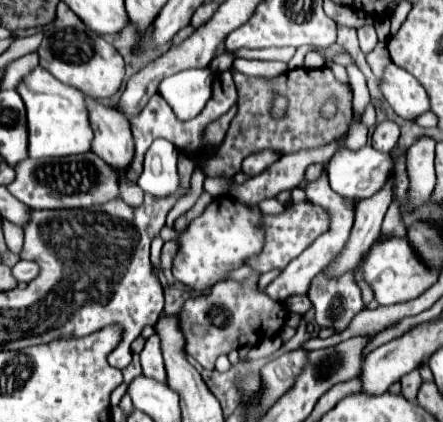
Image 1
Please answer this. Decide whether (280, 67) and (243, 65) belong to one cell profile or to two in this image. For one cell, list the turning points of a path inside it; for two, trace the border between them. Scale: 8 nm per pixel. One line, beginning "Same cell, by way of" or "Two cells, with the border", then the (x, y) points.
Same cell, by way of (262, 67)

